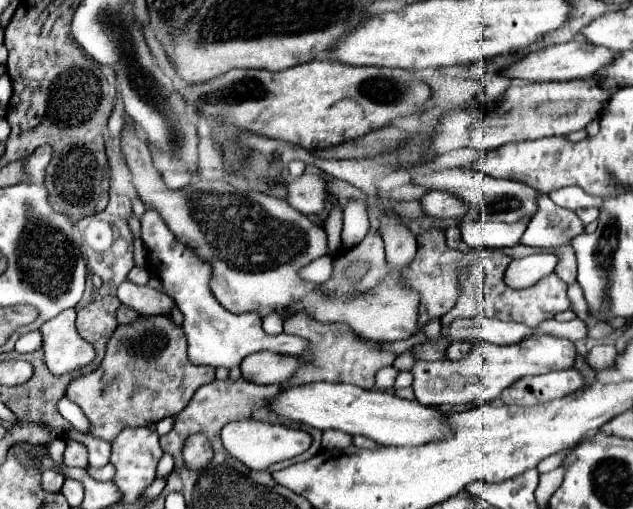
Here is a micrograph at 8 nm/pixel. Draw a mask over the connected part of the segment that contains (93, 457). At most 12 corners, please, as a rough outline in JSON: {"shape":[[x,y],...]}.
{"shape":[[72,429],[69,439],[88,448],[88,468],[110,462],[110,442]]}

